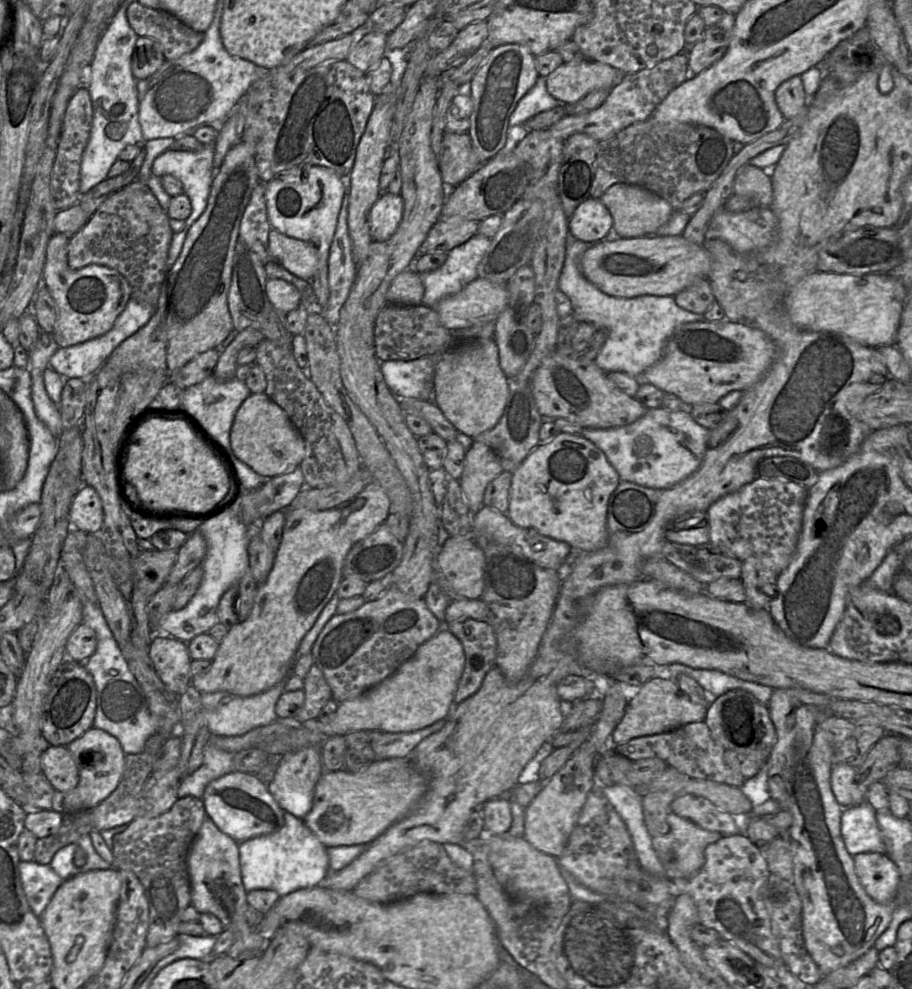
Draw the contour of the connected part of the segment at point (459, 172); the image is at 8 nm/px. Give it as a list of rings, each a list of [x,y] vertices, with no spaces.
[[[445,132],[438,164],[444,185],[453,190],[485,163],[475,154],[467,132]]]

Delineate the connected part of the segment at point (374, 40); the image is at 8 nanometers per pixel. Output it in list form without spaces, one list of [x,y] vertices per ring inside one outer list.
[[[369,32],[358,35],[346,61],[368,73],[384,57],[388,35],[382,32]]]

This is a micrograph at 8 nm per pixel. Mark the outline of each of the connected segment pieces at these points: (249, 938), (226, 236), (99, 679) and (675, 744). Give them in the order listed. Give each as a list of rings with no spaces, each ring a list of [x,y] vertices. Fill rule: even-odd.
[[[206,817],[188,853],[188,873],[191,888],[191,905],[199,913],[210,913],[219,919],[225,929],[234,934],[234,943],[226,955],[237,957],[245,951],[265,951],[269,939],[259,936],[244,917],[247,905],[239,865],[238,843],[220,831]]]
[[[240,142],[226,155],[219,170],[215,172],[205,211],[189,229],[182,251],[168,270],[163,282],[157,307],[149,322],[135,334],[123,341],[110,355],[106,366],[120,371],[122,375],[137,371],[164,371],[171,376],[198,355],[217,348],[233,330],[228,307],[235,247],[239,240],[240,224],[254,188],[261,183],[255,164],[255,148]]]
[[[81,600],[83,604],[82,623],[94,630],[97,646],[94,654],[84,663],[92,675],[97,705],[93,727],[102,729],[118,739],[125,754],[139,754],[144,751],[146,741],[157,733],[157,720],[149,711],[144,693],[128,662],[110,631],[98,603]]]
[[[704,721],[689,723],[661,734],[634,738],[616,745],[614,749],[618,754],[633,761],[647,758],[661,759],[691,779],[711,780],[737,788],[740,788],[746,780],[740,772],[725,762],[726,750],[713,740]]]

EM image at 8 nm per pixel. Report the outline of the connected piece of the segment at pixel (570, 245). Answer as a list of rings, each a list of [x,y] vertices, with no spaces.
[[[567,240],[566,260],[559,278],[558,290],[570,299],[571,314],[579,323],[591,323],[598,330],[607,331],[607,340],[594,363],[605,373],[623,372],[640,378],[646,369],[662,358],[665,345],[677,327],[687,323],[703,322],[704,316],[678,307],[672,296],[616,298],[604,294],[585,278],[581,270],[581,258],[594,244]]]

